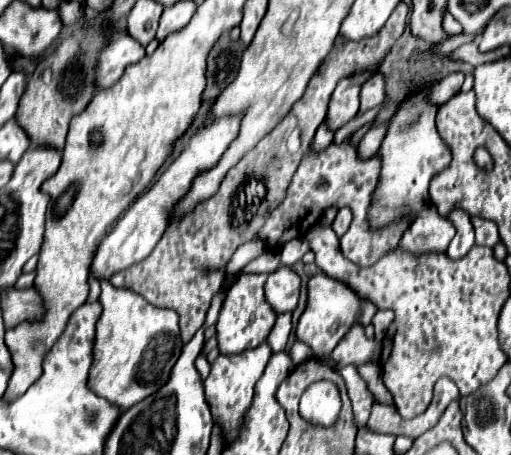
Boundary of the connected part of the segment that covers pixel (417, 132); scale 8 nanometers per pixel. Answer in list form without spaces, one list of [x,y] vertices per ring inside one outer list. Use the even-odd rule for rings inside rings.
[[[428,90],[416,94],[414,98],[406,100],[398,108],[398,112],[392,116],[386,138],[378,150],[378,154],[382,156],[382,172],[380,172],[380,182],[370,208],[370,224],[374,228],[400,220],[404,212],[408,212],[412,220],[424,208],[428,208],[432,204],[428,198],[430,180],[434,174],[444,170],[444,166],[448,166],[448,160],[450,160],[448,146],[440,142],[440,136],[436,134],[436,124],[434,124],[438,108],[426,102],[424,98],[426,92]]]

